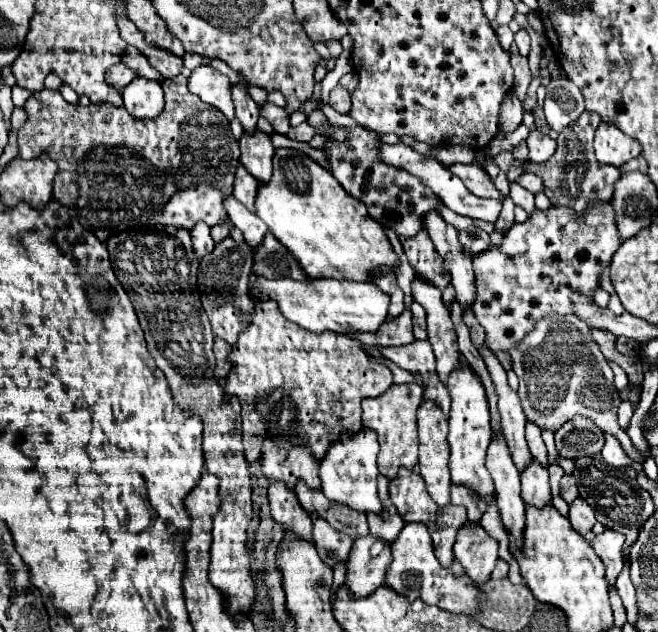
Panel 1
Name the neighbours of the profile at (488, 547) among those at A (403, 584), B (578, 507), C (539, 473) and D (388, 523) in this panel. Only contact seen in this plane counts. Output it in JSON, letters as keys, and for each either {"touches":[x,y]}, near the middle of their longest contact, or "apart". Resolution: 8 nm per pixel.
{"A":{"touches":[468,575]},"B":"apart","C":"apart","D":"apart"}

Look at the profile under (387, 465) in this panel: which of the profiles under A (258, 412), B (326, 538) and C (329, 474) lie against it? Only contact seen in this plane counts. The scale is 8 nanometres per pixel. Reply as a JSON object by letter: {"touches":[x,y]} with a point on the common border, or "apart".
{"A":{"touches":[371,397]},"B":"apart","C":{"touches":[378,444]}}

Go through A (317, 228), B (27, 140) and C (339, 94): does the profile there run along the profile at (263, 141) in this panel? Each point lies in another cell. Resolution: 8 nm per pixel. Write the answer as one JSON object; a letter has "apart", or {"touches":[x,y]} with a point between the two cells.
{"A":{"touches":[271,169]},"B":{"touches":[239,151]},"C":"apart"}

